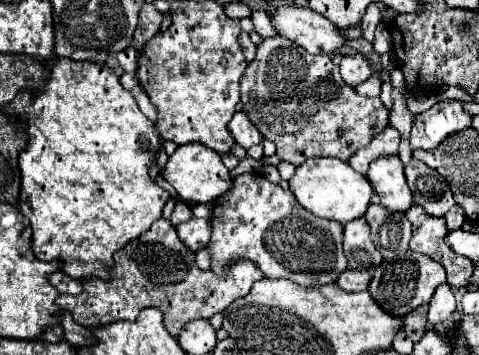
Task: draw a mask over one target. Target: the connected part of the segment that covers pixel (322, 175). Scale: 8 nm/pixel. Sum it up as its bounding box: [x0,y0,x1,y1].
[290,157,374,225]

